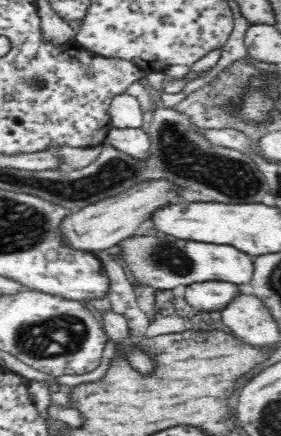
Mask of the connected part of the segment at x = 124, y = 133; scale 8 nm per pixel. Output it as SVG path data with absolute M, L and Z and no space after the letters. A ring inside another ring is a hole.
M111 127L103 139L103 145L129 155L137 163L147 163L151 159L151 137L143 129Z

